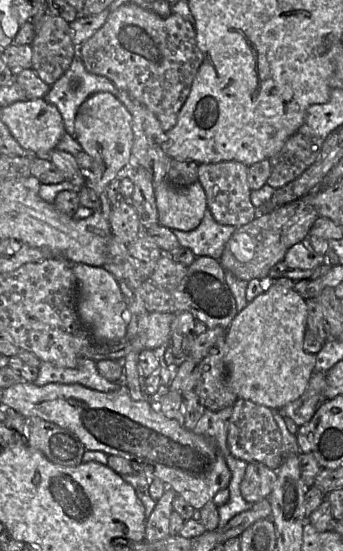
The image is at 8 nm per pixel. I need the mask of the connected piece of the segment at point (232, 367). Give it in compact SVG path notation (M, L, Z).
M273 283L237 314L227 329L224 362L228 384L238 398L272 410L279 410L297 400L306 391L316 362L316 355L309 354L304 347L307 319L306 300L293 289L276 283Z

